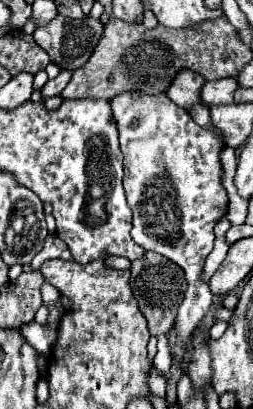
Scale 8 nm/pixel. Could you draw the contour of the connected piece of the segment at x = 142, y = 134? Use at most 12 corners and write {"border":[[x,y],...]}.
{"border":[[164,94],[110,100],[132,238],[186,272],[180,366],[212,304],[224,144]]}

